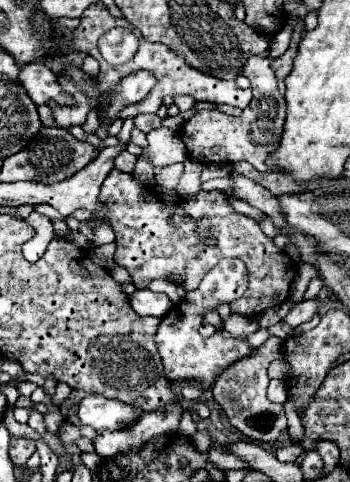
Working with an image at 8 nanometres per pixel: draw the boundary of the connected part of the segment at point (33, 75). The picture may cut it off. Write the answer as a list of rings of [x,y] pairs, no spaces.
[[[30,62],[22,66],[18,74],[18,82],[26,88],[28,96],[34,104],[46,104],[50,98],[58,104],[74,104],[72,96],[64,94],[56,82],[56,74],[48,70],[42,62]]]

